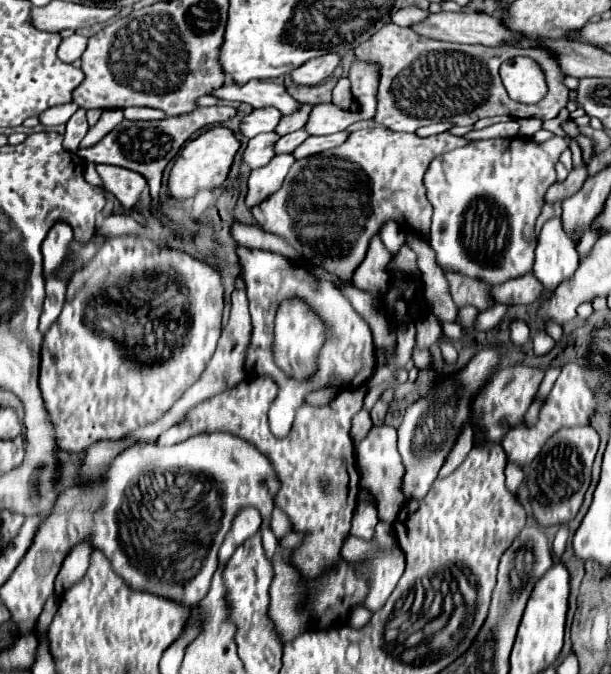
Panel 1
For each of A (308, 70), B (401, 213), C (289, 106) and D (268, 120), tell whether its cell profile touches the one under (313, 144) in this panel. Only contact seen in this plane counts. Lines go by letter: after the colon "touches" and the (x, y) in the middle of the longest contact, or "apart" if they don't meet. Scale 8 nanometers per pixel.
A: apart
B: touches (324, 150)
C: apart
D: apart

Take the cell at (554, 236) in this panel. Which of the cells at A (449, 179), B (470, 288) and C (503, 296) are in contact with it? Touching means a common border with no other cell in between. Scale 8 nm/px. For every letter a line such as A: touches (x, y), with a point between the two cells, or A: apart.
A: touches (533, 253)
B: apart
C: touches (539, 281)

